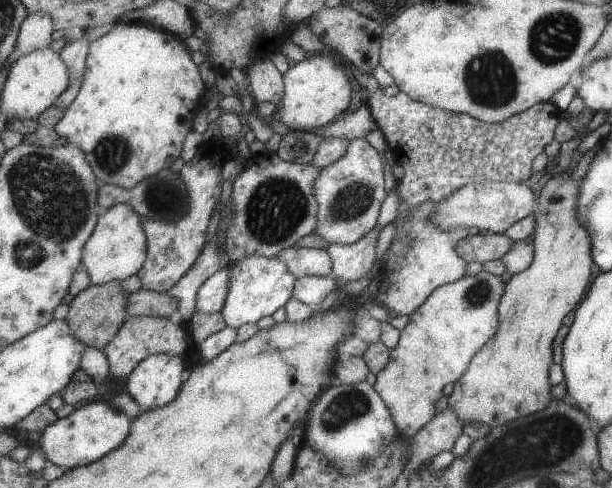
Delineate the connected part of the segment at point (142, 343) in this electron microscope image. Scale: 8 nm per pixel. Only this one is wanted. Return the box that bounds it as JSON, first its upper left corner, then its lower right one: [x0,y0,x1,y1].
[103,315,190,378]

